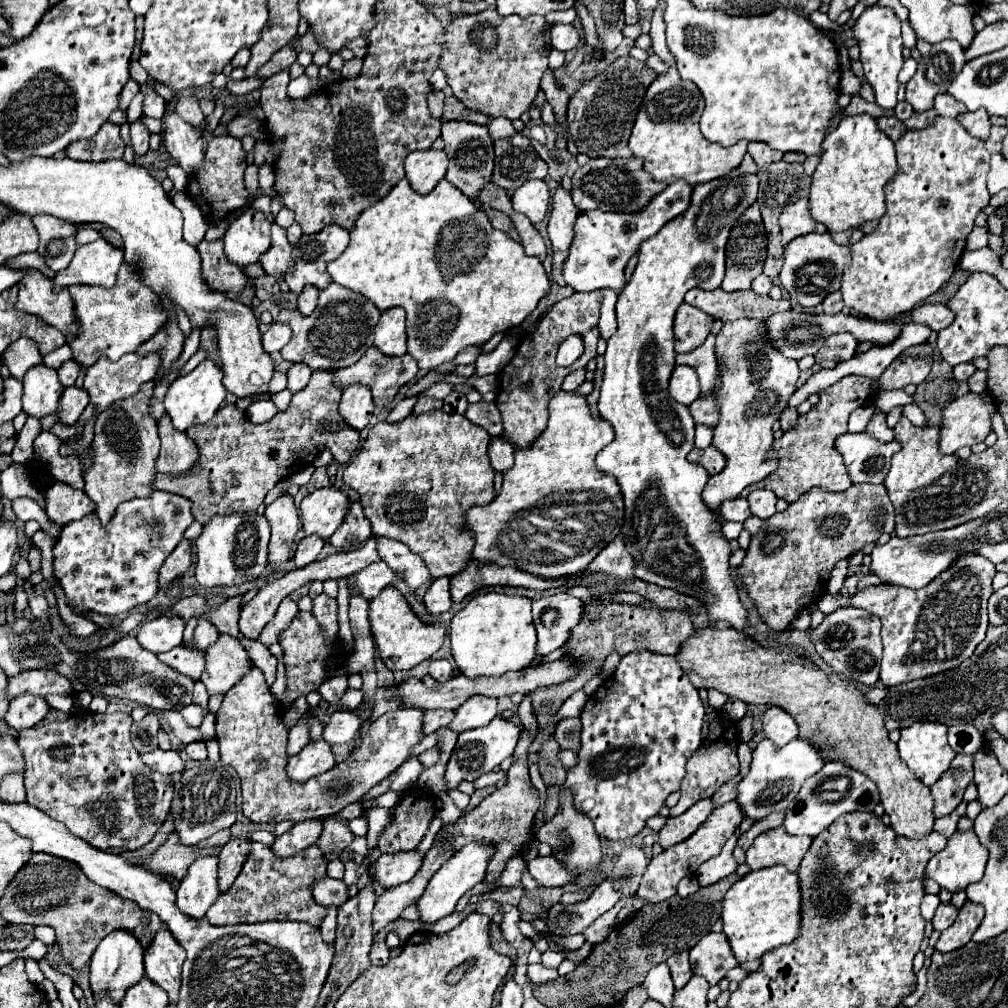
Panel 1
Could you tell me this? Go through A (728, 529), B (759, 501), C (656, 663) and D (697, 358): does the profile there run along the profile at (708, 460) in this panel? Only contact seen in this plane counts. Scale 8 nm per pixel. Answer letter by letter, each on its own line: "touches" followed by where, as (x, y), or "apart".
A: apart
B: apart
C: apart
D: apart

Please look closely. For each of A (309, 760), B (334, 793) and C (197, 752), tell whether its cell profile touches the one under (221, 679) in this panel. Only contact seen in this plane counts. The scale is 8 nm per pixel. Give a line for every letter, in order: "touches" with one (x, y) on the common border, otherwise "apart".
A: apart
B: touches (239, 679)
C: apart

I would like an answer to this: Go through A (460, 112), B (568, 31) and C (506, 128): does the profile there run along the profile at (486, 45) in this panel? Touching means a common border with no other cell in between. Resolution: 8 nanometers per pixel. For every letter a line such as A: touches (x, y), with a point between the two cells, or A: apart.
A: touches (471, 109)
B: touches (550, 38)
C: touches (502, 116)

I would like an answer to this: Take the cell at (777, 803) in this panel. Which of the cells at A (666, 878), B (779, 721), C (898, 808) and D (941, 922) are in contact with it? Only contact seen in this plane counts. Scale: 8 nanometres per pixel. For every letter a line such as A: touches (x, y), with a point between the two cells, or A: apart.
A: touches (740, 807)
B: touches (777, 745)
C: touches (815, 745)
D: apart

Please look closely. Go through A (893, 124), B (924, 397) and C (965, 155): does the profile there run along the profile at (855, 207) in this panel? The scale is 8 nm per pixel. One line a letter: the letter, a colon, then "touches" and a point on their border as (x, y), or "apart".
A: touches (884, 132)
B: apart
C: touches (889, 181)

